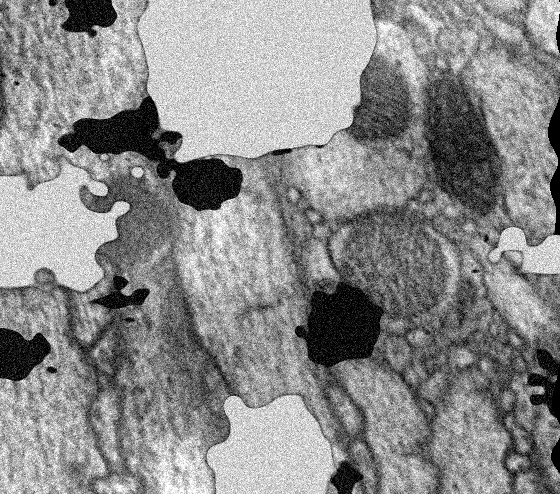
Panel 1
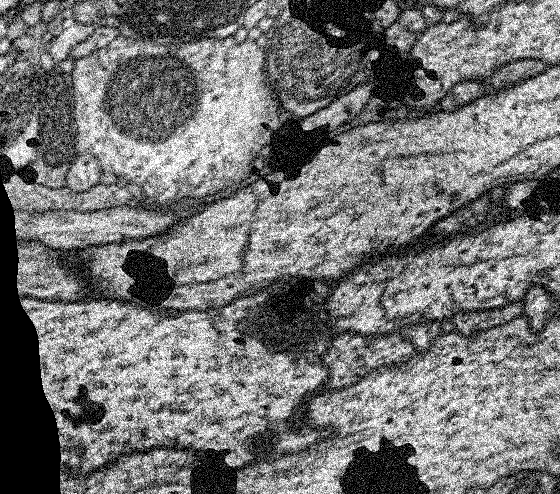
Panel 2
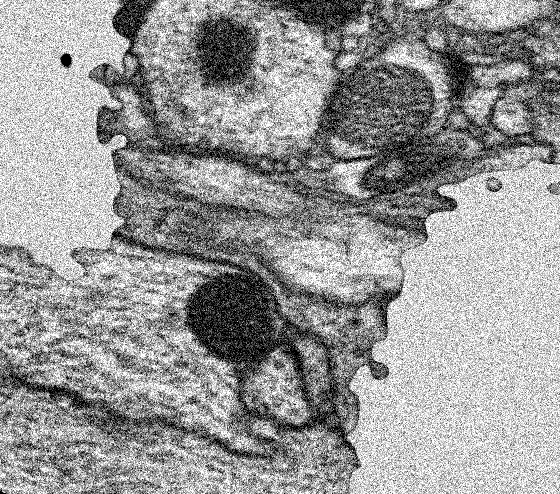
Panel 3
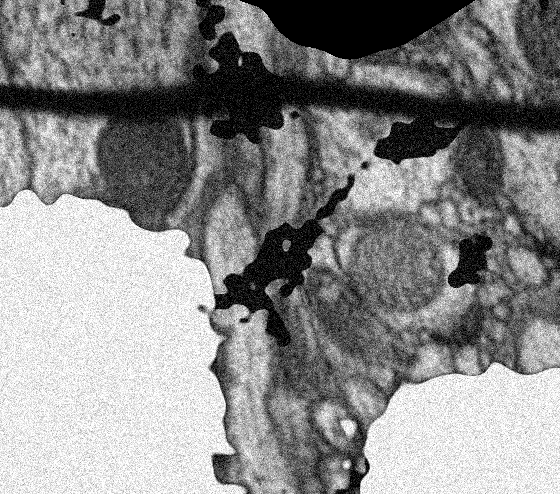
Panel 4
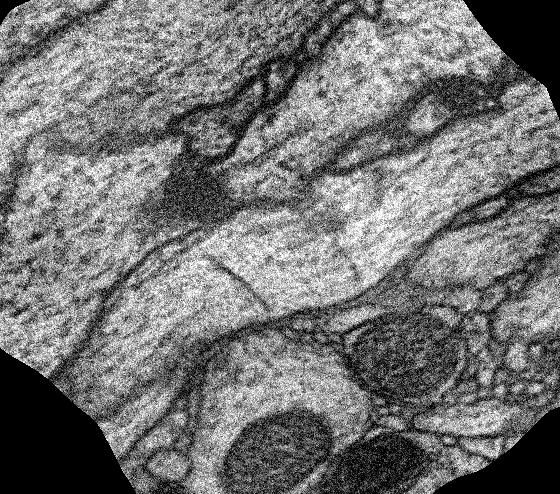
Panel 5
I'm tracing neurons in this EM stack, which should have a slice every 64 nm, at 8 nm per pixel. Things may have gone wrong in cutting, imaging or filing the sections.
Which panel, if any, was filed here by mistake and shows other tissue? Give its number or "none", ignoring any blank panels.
none

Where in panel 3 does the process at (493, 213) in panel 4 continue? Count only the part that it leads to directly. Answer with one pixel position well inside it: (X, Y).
(362, 25)

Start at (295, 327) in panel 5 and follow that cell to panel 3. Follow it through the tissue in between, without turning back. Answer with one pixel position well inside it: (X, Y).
(312, 179)

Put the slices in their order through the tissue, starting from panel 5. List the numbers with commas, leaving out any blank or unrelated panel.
5, 2, 1, 3, 4

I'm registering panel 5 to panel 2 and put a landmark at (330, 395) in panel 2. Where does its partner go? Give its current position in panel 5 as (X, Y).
(174, 116)

